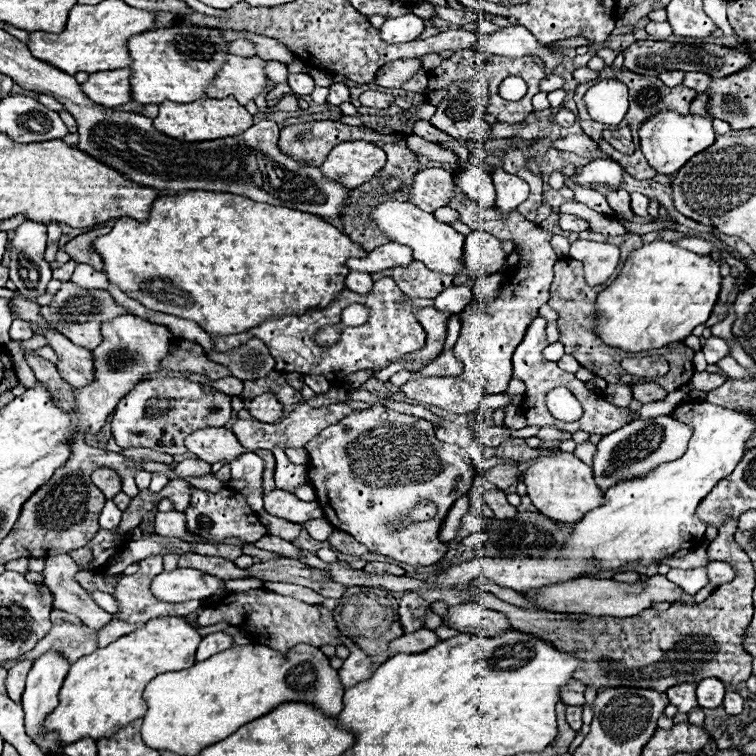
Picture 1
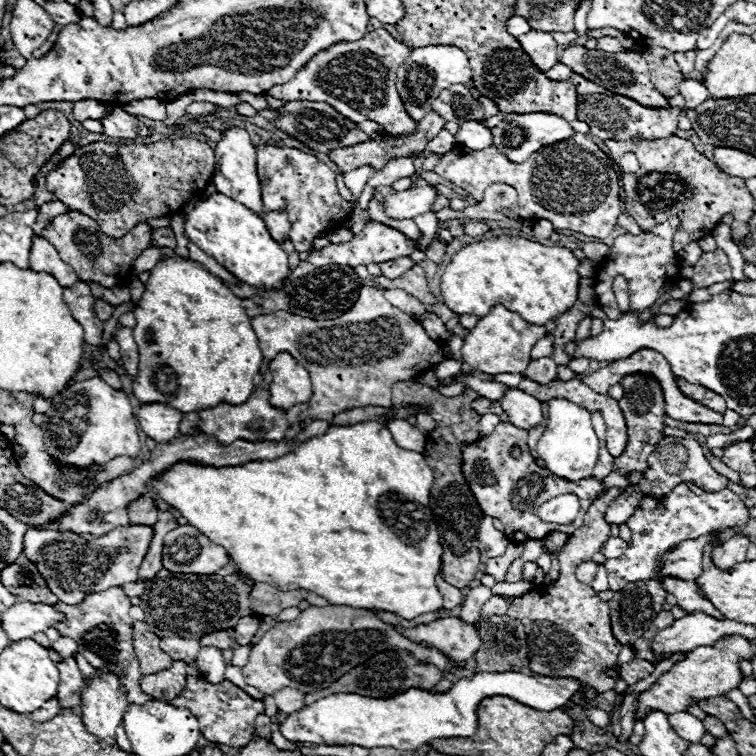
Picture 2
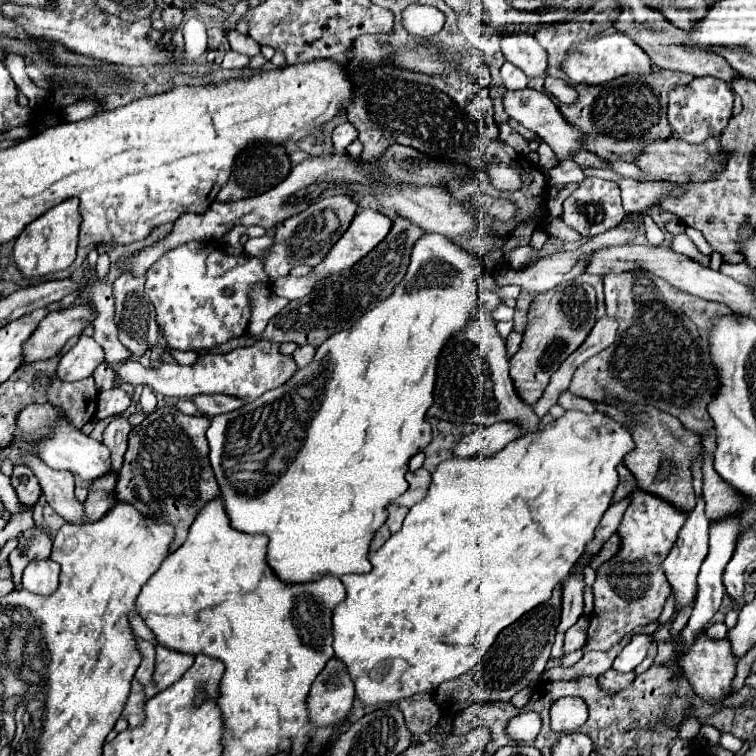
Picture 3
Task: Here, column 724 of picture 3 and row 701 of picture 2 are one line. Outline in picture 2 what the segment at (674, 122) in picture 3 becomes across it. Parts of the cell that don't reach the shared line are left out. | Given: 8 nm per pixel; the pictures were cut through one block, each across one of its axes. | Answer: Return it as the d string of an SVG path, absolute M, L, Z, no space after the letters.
M96 670L96 680L82 694L82 722L90 734L100 740L100 748L114 744L114 732L128 710L124 690L114 676Z

